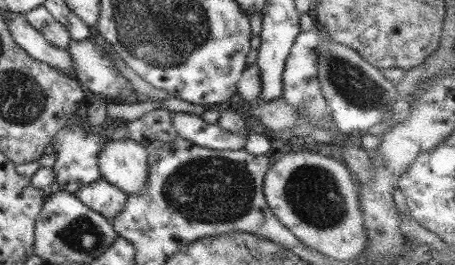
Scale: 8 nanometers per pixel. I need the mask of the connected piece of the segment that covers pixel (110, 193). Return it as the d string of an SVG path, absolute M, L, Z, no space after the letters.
M102 178L82 185L75 190L75 195L86 208L97 212L109 221L123 207L127 197L125 192Z

